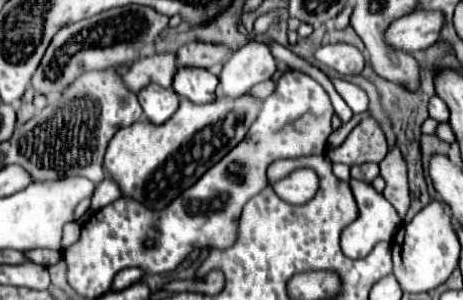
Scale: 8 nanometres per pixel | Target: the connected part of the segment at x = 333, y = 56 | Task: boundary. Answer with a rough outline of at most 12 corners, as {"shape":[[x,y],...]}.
{"shape":[[350,43],[322,45],[314,59],[340,75],[360,75],[366,59]]}

